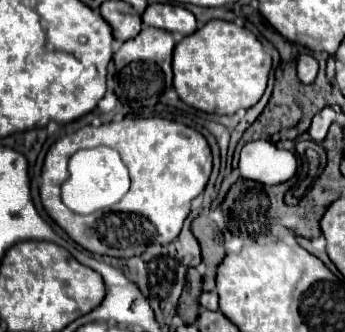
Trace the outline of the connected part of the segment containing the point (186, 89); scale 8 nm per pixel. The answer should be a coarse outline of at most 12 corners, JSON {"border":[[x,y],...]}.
{"border":[[208,21],[174,47],[174,89],[204,113],[248,109],[272,67],[244,27]]}

